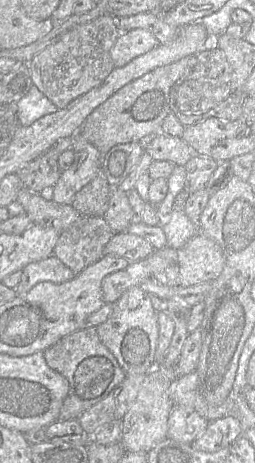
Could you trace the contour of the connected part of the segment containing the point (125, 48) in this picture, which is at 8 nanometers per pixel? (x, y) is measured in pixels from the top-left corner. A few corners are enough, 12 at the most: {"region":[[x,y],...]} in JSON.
{"region":[[148,30],[118,35],[110,49],[123,67],[159,44]]}

